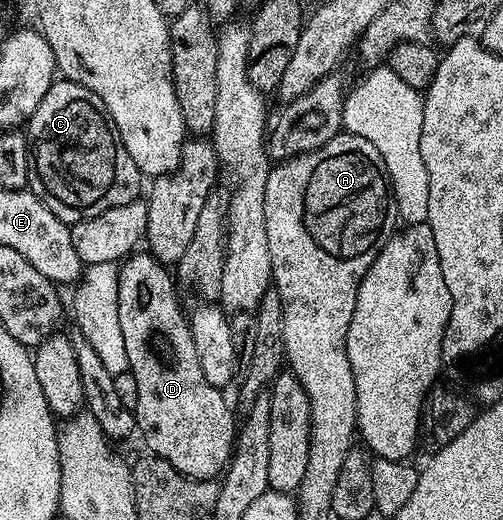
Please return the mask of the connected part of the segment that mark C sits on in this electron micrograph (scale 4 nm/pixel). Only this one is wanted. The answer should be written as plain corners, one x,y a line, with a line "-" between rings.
63,78
53,82
50,90
44,92
42,102
38,102
38,110
34,110
32,117
26,121
26,135
28,138
28,188
62,223
71,226
86,218
94,218
94,214
102,214
102,210
110,210
110,206
126,206
126,202
135,200
141,195
142,173
138,170
138,166
134,166
134,158
130,158
130,154
126,154
126,146
122,146
120,135
116,133
116,128
112,125
112,119
108,116
102,98
98,98
98,94
86,90
86,86

